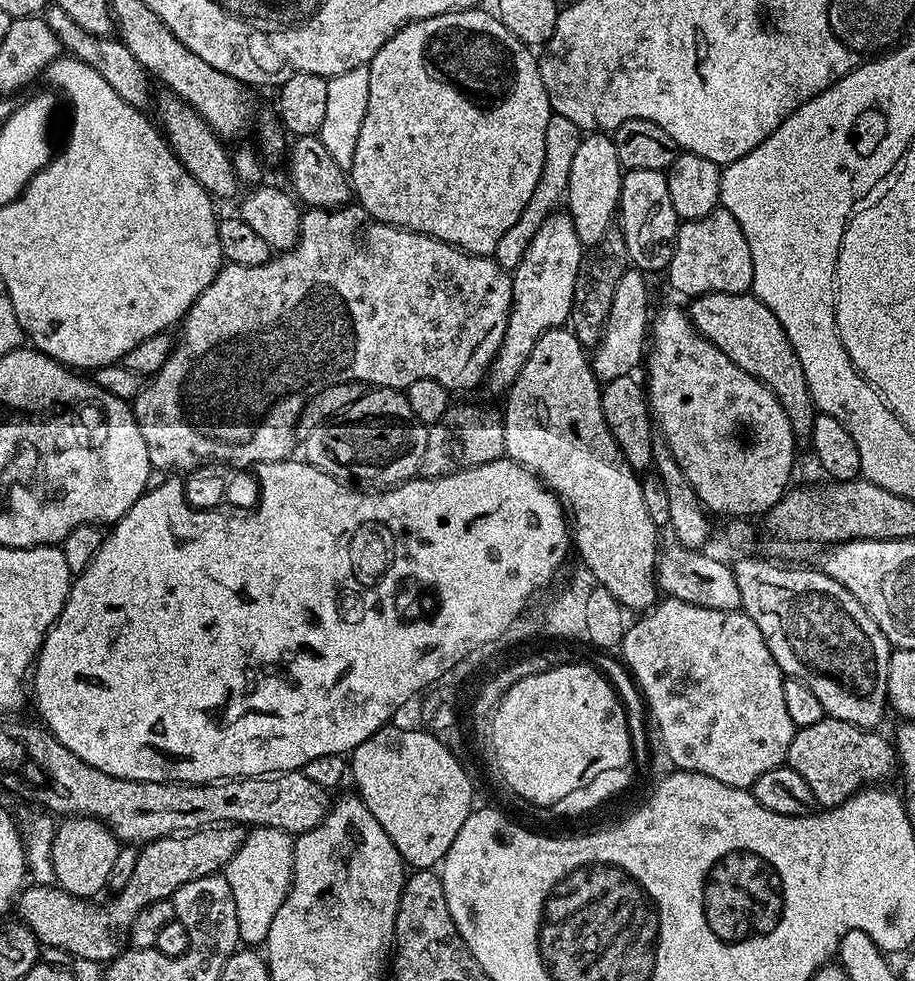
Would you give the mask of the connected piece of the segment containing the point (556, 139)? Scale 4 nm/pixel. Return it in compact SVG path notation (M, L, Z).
M555 114L546 122L546 158L542 162L542 174L538 177L538 186L534 186L534 194L530 194L530 202L526 202L526 210L518 217L518 222L502 234L494 253L494 259L501 268L514 270L518 262L522 262L522 254L526 254L526 246L530 246L534 234L538 234L538 226L546 222L551 212L557 211L556 204L565 199L568 191L568 179L570 178L570 165L574 162L574 154L578 154L578 146L582 139L582 133L570 118L562 118Z

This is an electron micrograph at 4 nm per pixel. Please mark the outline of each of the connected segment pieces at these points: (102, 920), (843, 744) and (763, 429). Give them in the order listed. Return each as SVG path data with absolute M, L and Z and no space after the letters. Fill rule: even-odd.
M209 826L195 829L187 834L173 834L147 841L143 845L145 848L139 849L140 857L134 866L134 874L130 874L130 882L126 882L126 886L113 895L116 896L113 900L108 900L105 904L92 904L96 902L82 896L71 896L62 887L37 884L25 887L21 891L18 897L19 919L35 934L45 949L65 948L70 954L69 957L92 959L103 965L105 962L115 960L121 952L125 951L126 945L129 943L128 930L132 927L132 920L136 913L155 900L167 901L172 893L177 892L183 884L194 882L194 878L217 875L234 858L234 854L244 844L245 839L246 832L243 827Z
M825 718L814 726L797 728L790 742L787 767L793 768L810 786L817 805L827 810L846 802L865 786L875 785L894 768L894 748L876 730L859 728L850 722Z
M683 307L664 308L657 316L655 313L650 324L650 347L646 352L646 368L647 364L646 397L650 412L654 417L655 427L664 436L669 450L682 470L682 474L685 475L693 490L697 492L697 496L705 509L712 514L721 512L724 516L756 516L759 512L760 515L768 513L783 498L785 492L789 491L790 483L788 484L788 479L792 476L792 463L796 460L796 447L798 447L796 435L793 434L790 426L790 418L784 407L776 401L776 395L762 381L755 380L750 374L746 374L746 370L734 366L734 362L730 362L726 358L726 354L722 354L722 350L718 350L708 340L704 339L697 332L696 327L692 325L692 321Z

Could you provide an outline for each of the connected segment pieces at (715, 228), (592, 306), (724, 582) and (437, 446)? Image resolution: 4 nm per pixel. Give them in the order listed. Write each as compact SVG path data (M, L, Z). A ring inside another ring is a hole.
M722 206L715 208L702 218L685 220L677 227L674 254L666 269L668 284L676 292L681 292L687 298L705 296L711 292L718 294L747 293L752 287L754 278L754 262L750 262L750 246L746 246L746 234L742 234L742 226L738 226L734 214Z
M619 227L609 228L608 233L598 243L591 245L585 251L584 260L578 266L578 274L574 282L574 302L570 317L570 331L585 349L595 349L601 336L604 335L604 324L610 314L610 302L614 302L614 290L618 290L618 282L629 268L630 261L624 233Z
M677 542L670 543L668 549L659 553L656 562L656 583L659 591L665 597L690 602L694 606L706 606L710 610L726 610L734 612L740 608L740 595L738 594L738 582L734 582L734 574L731 567L720 560L715 560L712 556L707 556L707 551L684 548Z
M453 403L442 414L438 422L434 422L428 430L426 438L426 454L422 454L419 475L445 476L451 472L458 472L461 468L477 468L486 462L494 462L504 456L504 418L499 411L491 412L488 408L479 408L476 404Z

